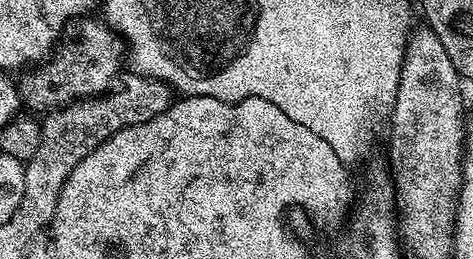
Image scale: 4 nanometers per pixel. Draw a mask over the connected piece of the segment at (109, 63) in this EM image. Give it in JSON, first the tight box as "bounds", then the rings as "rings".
{"bounds":[17,17,125,113],"rings":[[[95,17],[74,20],[75,36],[64,38],[53,54],[34,69],[18,76],[17,86],[22,106],[31,113],[46,113],[65,107],[77,99],[104,94],[111,90],[125,67],[125,44],[106,23]]]}

